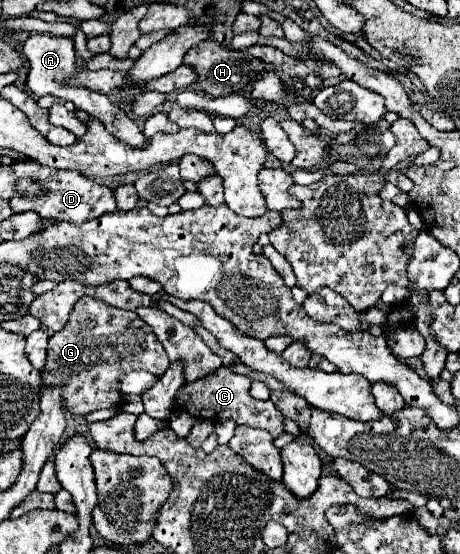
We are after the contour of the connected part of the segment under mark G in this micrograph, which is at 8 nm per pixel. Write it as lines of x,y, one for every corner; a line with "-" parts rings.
82,297
70,317
68,325
64,325
62,331
56,331
50,341
48,341
48,359
42,369
42,383
46,385
64,385
64,403
70,409
70,413
76,415
86,415
96,409
120,409
124,405
124,395
120,393
120,377
134,371
134,369
144,369
154,375
162,375
168,369
170,361
164,353
164,347
160,341
156,341
156,335
140,317
136,317
134,311
124,311
110,307
98,299
92,297

